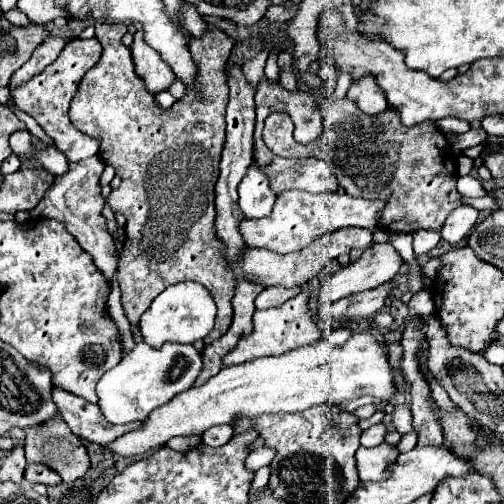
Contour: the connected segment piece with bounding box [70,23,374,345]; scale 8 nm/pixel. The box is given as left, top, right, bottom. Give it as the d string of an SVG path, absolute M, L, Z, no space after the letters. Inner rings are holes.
M96 23L96 39L102 43L104 53L82 79L70 105L70 121L82 133L100 139L100 157L122 177L120 187L106 197L106 203L112 213L126 217L126 241L118 285L122 291L122 307L128 317L144 313L152 299L166 287L180 281L196 281L214 295L218 305L214 331L204 339L204 343L210 345L222 337L230 325L232 297L240 279L262 285L264 289L296 287L320 273L320 255L324 269L340 253L372 245L372 231L346 227L326 233L314 239L306 249L286 255L244 247L234 263L226 259L224 241L220 241L214 229L214 185L226 139L226 65L234 43L222 31L192 39L190 53L196 63L194 83L186 87L180 101L170 109L162 109L156 97L144 91L144 81L136 75L132 53L122 43L124 33L124 23Z

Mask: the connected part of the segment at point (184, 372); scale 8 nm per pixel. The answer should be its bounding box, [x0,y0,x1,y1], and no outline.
[98,343,202,423]

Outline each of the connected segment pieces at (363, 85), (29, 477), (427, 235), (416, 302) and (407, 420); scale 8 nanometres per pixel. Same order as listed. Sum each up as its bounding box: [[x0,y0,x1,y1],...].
[[348,77,388,115],[24,465,62,485],[414,231,440,255],[410,291,436,319],[392,405,412,435]]

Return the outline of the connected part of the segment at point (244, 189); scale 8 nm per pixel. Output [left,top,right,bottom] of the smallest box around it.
[238,165,276,219]

